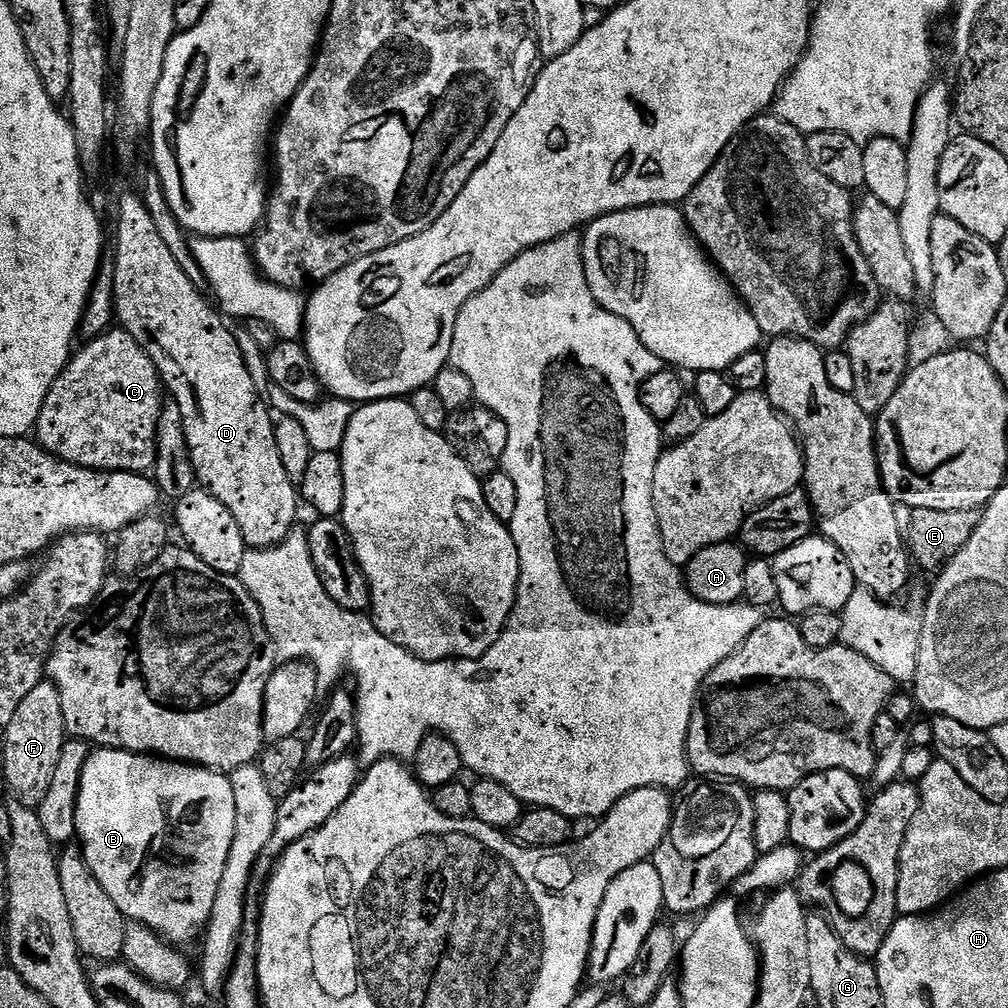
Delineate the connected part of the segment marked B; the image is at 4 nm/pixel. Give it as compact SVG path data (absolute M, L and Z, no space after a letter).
M97 747L89 755L86 766L82 770L82 782L76 807L76 840L84 853L94 878L102 882L102 890L114 898L114 906L122 910L129 921L144 924L150 930L168 941L173 946L185 946L191 940L199 941L208 924L210 912L214 907L214 896L221 883L226 860L229 857L231 843L234 842L235 808L234 795L229 777L223 772L213 772L210 768L201 768L198 764L189 764L178 760L166 760L151 754L139 752L122 752L119 748Z

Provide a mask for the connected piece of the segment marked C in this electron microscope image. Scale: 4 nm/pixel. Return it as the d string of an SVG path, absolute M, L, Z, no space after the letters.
M123 330L103 332L102 335L87 341L83 346L85 348L82 349L81 352L79 349L79 351L69 359L68 364L64 368L64 373L56 379L54 386L50 390L50 394L46 394L46 402L42 402L40 417L34 429L35 439L38 441L40 447L52 456L57 456L60 460L77 464L83 468L93 468L95 472L151 473L156 466L156 431L158 430L158 418L160 417L160 411L164 408L166 399L166 389L164 385L160 383L160 375L154 366L154 362L146 354L146 350L142 346L138 346L135 338L133 338L129 332Z

